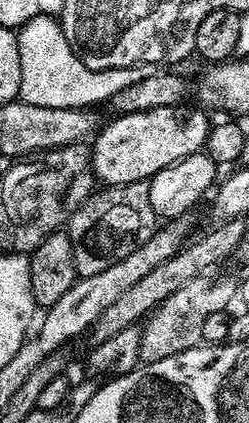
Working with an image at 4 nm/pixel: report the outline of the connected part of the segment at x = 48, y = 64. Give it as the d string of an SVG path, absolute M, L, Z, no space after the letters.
M37 16L17 29L18 53L20 54L20 90L18 96L25 103L49 108L86 108L93 100L108 102L116 90L140 82L147 69L140 64L131 68L92 70L80 62L62 32L62 25L53 16Z

